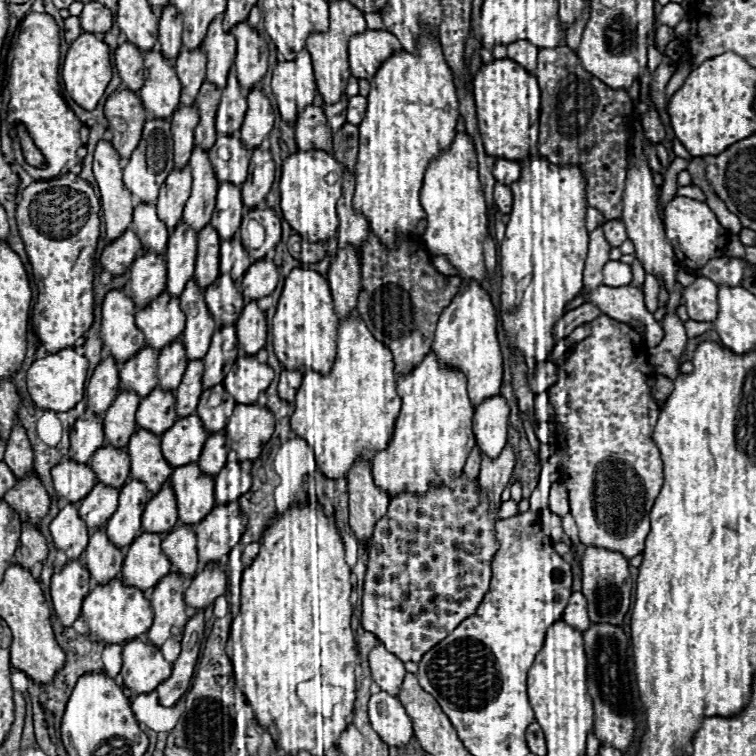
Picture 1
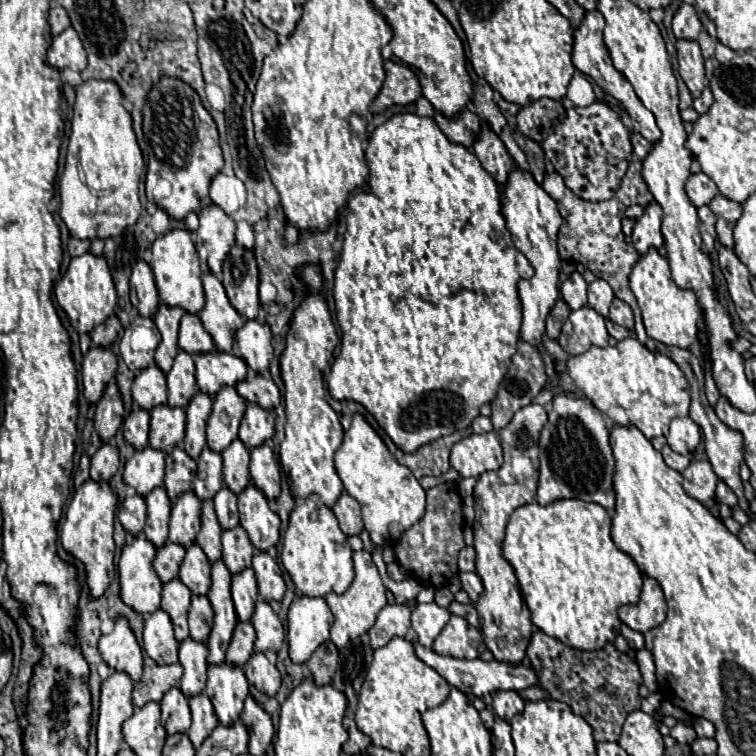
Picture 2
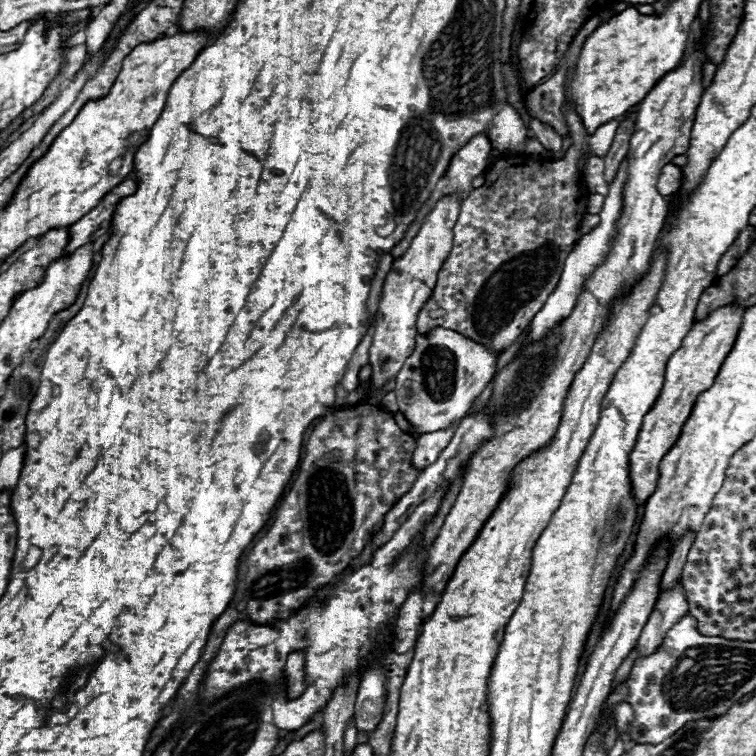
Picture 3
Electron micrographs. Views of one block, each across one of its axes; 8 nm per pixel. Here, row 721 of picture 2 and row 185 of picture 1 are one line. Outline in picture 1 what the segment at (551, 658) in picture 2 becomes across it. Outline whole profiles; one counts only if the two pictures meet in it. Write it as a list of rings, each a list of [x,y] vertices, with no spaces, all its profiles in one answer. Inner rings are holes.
[[[568,46],[540,48],[534,74],[538,78],[542,98],[538,156],[552,164],[578,166],[586,178],[588,206],[598,208],[606,220],[620,220],[632,128],[632,118],[628,116],[634,112],[634,102],[624,90],[612,90],[586,72],[578,56]]]

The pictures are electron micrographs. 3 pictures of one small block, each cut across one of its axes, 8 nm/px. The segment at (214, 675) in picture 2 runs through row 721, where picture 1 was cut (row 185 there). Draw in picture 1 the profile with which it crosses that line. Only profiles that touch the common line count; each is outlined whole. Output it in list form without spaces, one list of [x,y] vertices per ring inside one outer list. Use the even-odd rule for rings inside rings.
[[[222,182],[218,186],[218,196],[216,196],[216,208],[212,212],[210,224],[218,230],[222,240],[228,240],[234,236],[234,232],[240,228],[242,222],[242,196],[240,196],[240,188],[230,184],[230,182]]]

